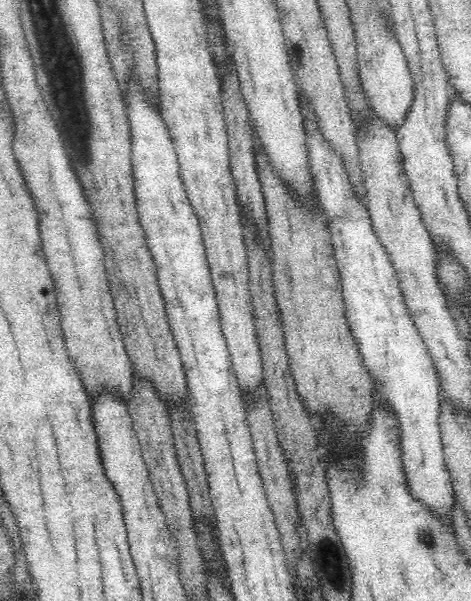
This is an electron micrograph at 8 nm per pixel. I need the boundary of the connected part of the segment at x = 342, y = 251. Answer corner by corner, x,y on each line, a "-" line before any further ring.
298,91
298,98
300,98
298,104
300,104
302,128
304,128
304,147
308,150
308,163
315,181
316,194
329,223
328,227
331,233
337,268
339,269
347,322
350,324
352,335
356,340
356,344
358,344
363,364
374,377
375,387
377,387
379,395
385,399
385,403
391,407
398,422
400,422
403,466
409,483
409,491
412,495
415,495
416,499
425,503
437,517
441,517
447,523
452,523
450,513
452,513
452,503
454,503
454,491
451,475
444,459
444,450
442,449
440,430
438,429
440,379
436,366
424,344
422,335
420,335
410,312
408,312
406,300
404,300
404,294
402,294
402,288
400,288
400,280
396,276
396,271
388,257
386,248
380,243
378,236
375,234
367,204
360,199
355,187
353,187
349,173
344,167
343,159
336,153
331,143
324,139
311,103
300,94
300,91

